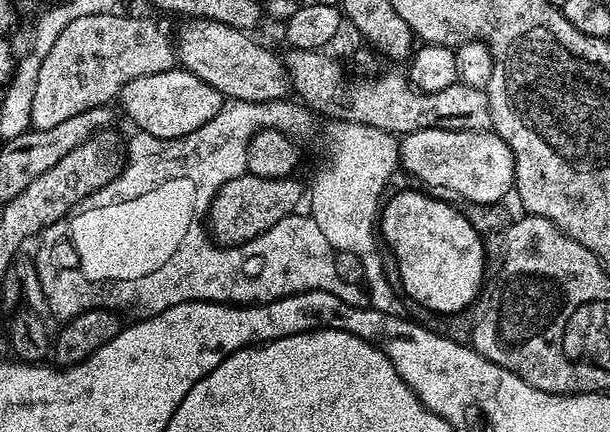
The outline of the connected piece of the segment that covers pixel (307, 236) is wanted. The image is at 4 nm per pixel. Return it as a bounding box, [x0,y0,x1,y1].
[223,215,370,308]

